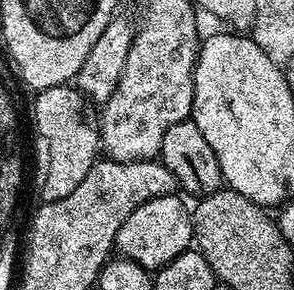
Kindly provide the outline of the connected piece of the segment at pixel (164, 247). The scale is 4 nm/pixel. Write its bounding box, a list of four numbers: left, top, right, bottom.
[115,195,195,271]

